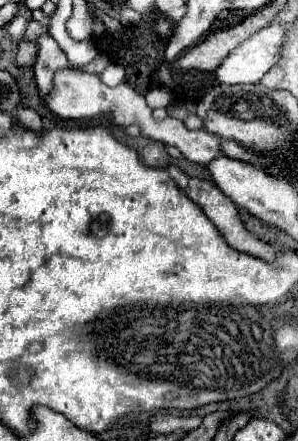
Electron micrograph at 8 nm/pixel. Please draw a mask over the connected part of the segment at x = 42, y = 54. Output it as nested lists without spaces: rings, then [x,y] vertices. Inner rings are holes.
[[[49,32],[41,34],[35,40],[35,44],[37,44],[37,62],[35,62],[33,70],[35,70],[35,78],[37,78],[37,88],[43,96],[43,94],[47,94],[47,90],[51,90],[53,72],[63,66],[69,66],[69,62],[67,62],[65,52],[59,48],[59,44],[55,42],[55,38]]]

